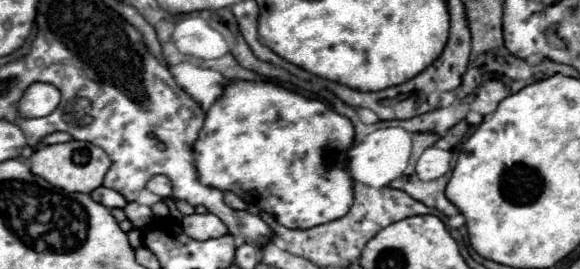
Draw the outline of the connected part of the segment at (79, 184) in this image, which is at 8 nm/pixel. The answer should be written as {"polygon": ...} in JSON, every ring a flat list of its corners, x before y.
{"polygon":[[68,141,60,145,44,145,32,153,28,159,30,171,42,179,46,179,50,185,64,189,64,191,78,191,78,193,92,193,96,187,102,185,104,173,110,169,110,157,104,153,104,149,86,143,86,141]]}

